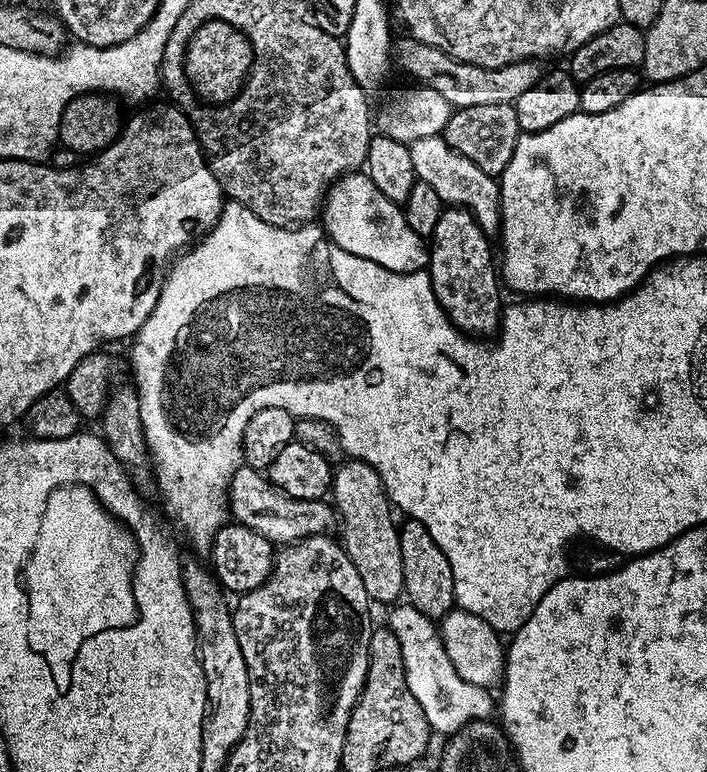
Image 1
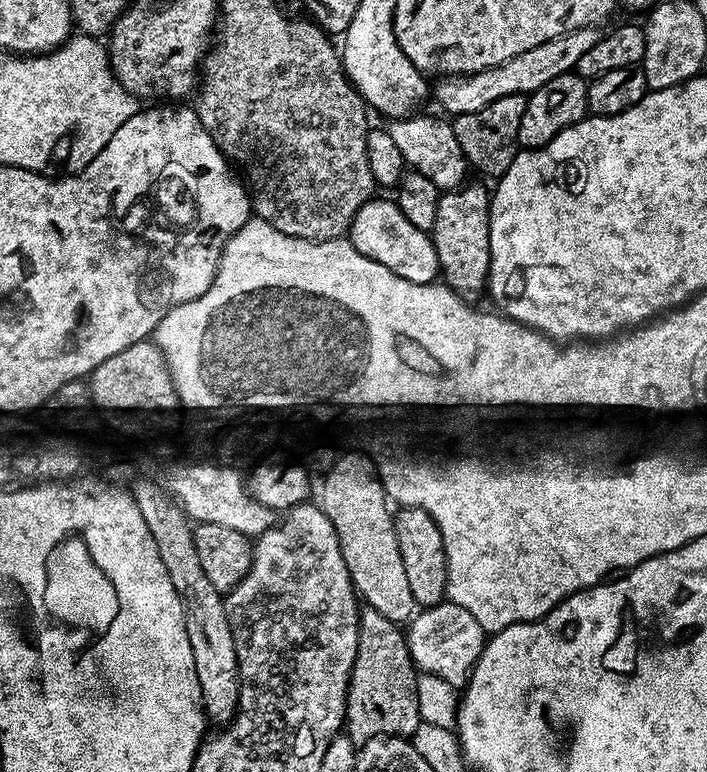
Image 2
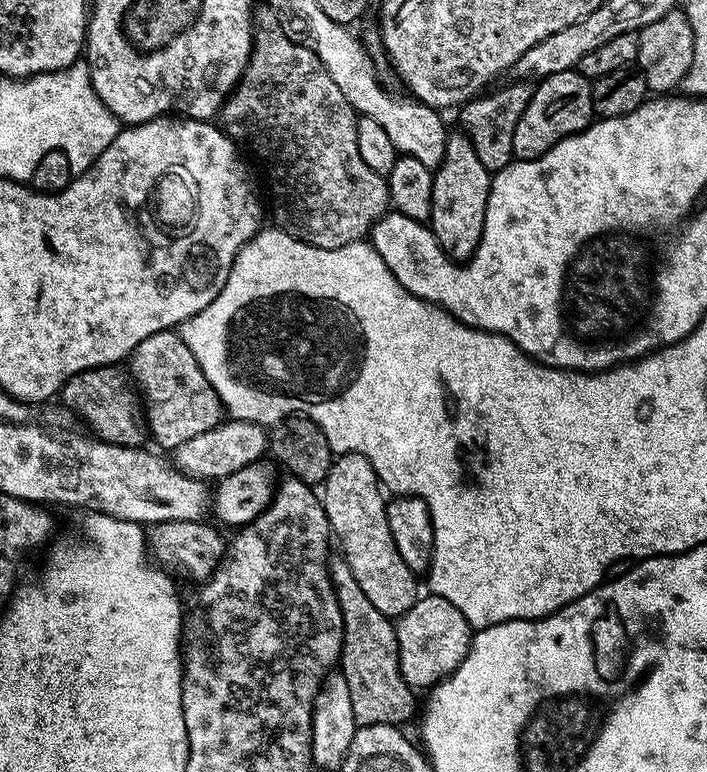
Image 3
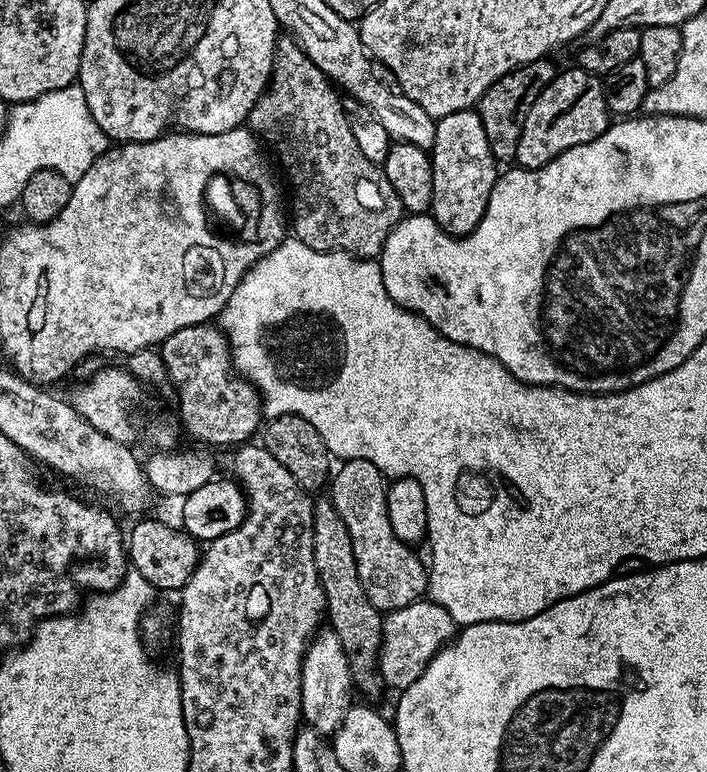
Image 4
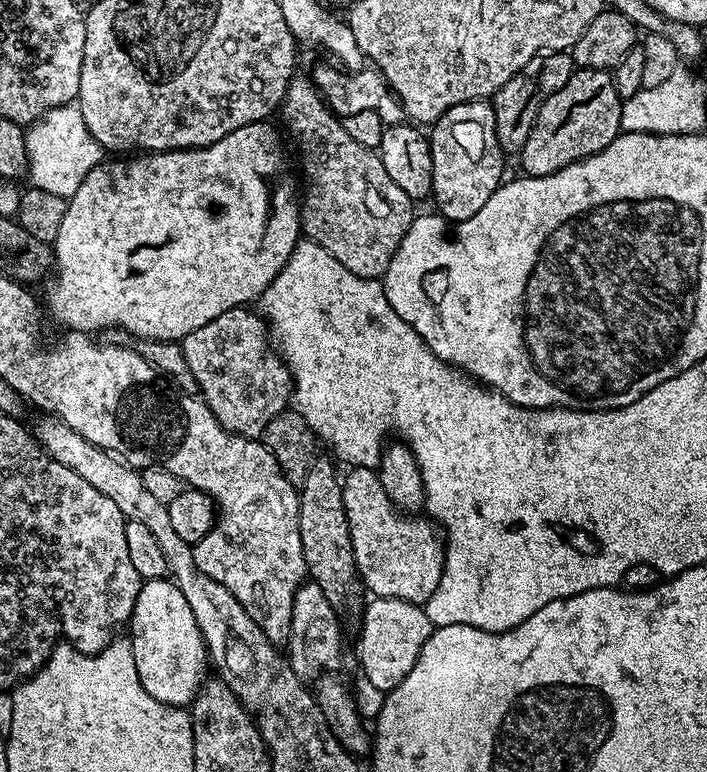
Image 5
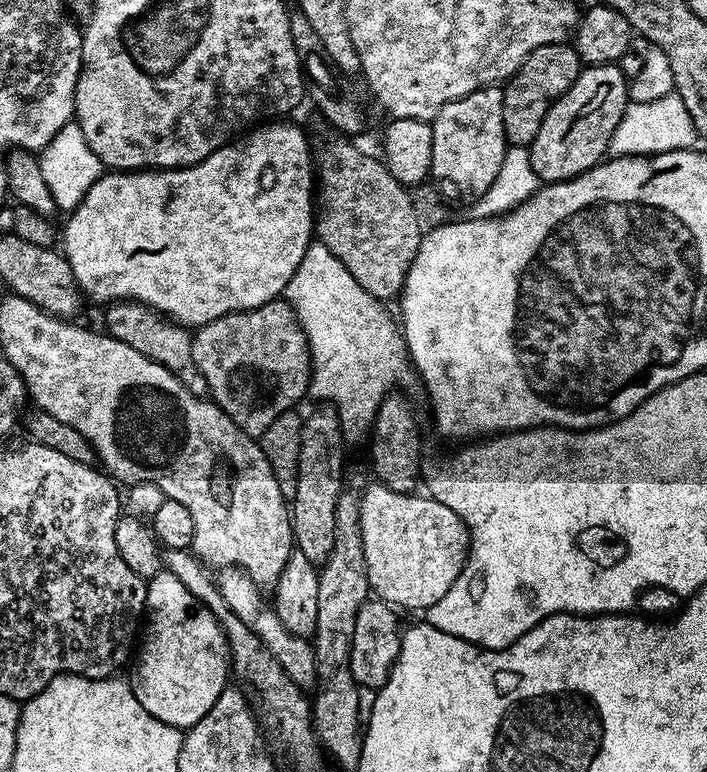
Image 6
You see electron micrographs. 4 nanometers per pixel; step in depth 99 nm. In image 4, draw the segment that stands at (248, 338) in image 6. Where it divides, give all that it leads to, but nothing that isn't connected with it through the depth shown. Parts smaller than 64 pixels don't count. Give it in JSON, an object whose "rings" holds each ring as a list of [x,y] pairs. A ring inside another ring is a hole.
{"rings":[[[207,323],[174,330],[158,351],[166,362],[171,387],[176,387],[180,420],[190,435],[204,444],[231,446],[251,441],[255,432],[257,435],[262,424],[262,397],[253,384],[234,371],[228,338],[219,327]]]}

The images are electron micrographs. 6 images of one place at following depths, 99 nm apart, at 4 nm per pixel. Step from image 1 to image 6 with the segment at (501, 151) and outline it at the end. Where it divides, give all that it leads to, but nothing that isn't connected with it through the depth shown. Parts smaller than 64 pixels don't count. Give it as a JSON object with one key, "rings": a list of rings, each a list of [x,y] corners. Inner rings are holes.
{"rings":[[[571,43],[538,46],[538,50],[531,52],[520,69],[513,76],[509,76],[503,85],[502,126],[505,141],[518,148],[527,148],[532,144],[538,134],[538,126],[542,126],[542,118],[546,118],[555,100],[566,94],[570,86],[574,86],[581,70],[581,58]]]}

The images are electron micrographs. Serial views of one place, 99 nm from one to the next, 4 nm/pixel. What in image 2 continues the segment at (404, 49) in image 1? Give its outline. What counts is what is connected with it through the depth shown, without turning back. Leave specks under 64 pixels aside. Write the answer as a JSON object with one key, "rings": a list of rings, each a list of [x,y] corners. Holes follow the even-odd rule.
{"rings":[[[599,27],[570,30],[570,34],[562,34],[558,38],[550,38],[550,42],[542,42],[542,46],[534,46],[534,50],[526,50],[526,54],[514,54],[506,62],[481,72],[452,74],[440,78],[434,84],[434,100],[437,100],[449,117],[462,114],[474,114],[474,110],[482,110],[482,106],[490,106],[490,102],[498,102],[498,98],[510,98],[510,94],[528,96],[536,92],[546,82],[558,78],[558,74],[566,74],[576,69],[582,54],[588,53],[602,35]]]}

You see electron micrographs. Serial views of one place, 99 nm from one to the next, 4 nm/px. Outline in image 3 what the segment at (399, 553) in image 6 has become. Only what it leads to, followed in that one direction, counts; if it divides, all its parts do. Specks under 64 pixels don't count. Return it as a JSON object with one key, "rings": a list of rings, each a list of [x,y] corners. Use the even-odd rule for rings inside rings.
{"rings":[[[346,452],[337,455],[322,485],[322,503],[331,535],[335,543],[336,540],[340,543],[339,551],[344,560],[350,562],[350,570],[354,570],[354,578],[358,578],[358,586],[362,586],[366,598],[389,618],[398,618],[410,610],[418,599],[418,576],[406,562],[402,562],[402,554],[398,554],[398,546],[394,546],[394,538],[390,538],[386,496],[374,466],[370,466],[362,454]]]}

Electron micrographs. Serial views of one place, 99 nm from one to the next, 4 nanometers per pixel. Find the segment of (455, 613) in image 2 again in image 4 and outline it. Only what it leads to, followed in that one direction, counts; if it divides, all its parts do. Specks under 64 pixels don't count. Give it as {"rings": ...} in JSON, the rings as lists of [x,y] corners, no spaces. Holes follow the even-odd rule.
{"rings":[[[427,598],[415,600],[410,606],[402,606],[398,610],[384,616],[384,633],[380,647],[380,679],[395,690],[409,688],[426,670],[426,666],[445,644],[453,639],[457,624],[438,606]]]}

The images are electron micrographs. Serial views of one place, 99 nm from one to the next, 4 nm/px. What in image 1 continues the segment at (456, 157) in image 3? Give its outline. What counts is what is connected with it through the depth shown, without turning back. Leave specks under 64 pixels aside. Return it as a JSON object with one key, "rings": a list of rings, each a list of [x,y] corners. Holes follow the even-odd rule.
{"rings":[[[455,206],[445,207],[430,237],[426,271],[432,279],[434,294],[448,315],[448,321],[473,338],[491,337],[502,323],[502,284],[498,279],[497,261],[492,261],[492,244],[488,240],[491,240],[489,233],[478,226],[474,217],[465,208]]]}

